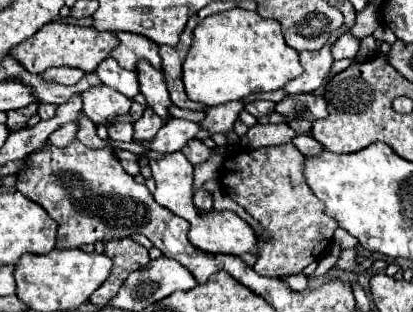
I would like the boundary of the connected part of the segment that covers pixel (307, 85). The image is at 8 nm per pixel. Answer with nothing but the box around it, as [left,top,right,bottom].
[284,40,334,94]

